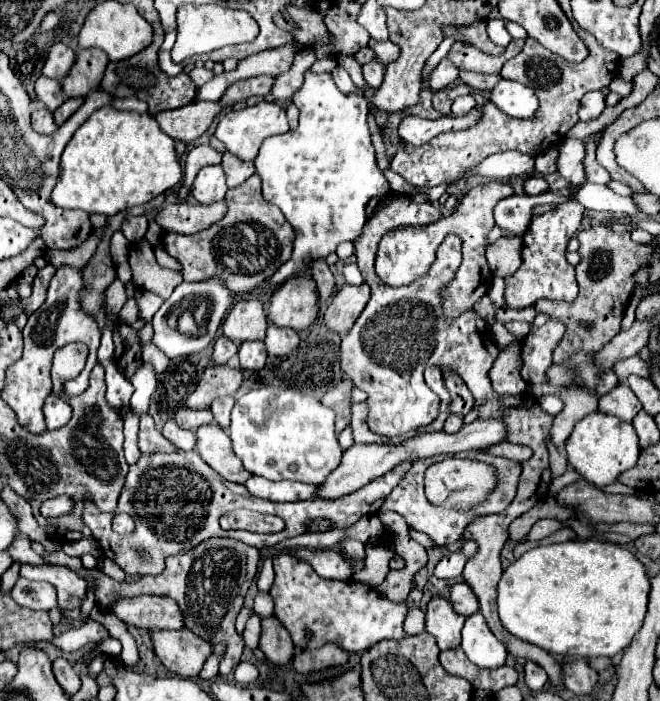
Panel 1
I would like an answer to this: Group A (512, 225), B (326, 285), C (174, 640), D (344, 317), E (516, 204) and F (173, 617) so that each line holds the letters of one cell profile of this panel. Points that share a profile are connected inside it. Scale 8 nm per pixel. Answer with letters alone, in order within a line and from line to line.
A E
B
C
D
F

